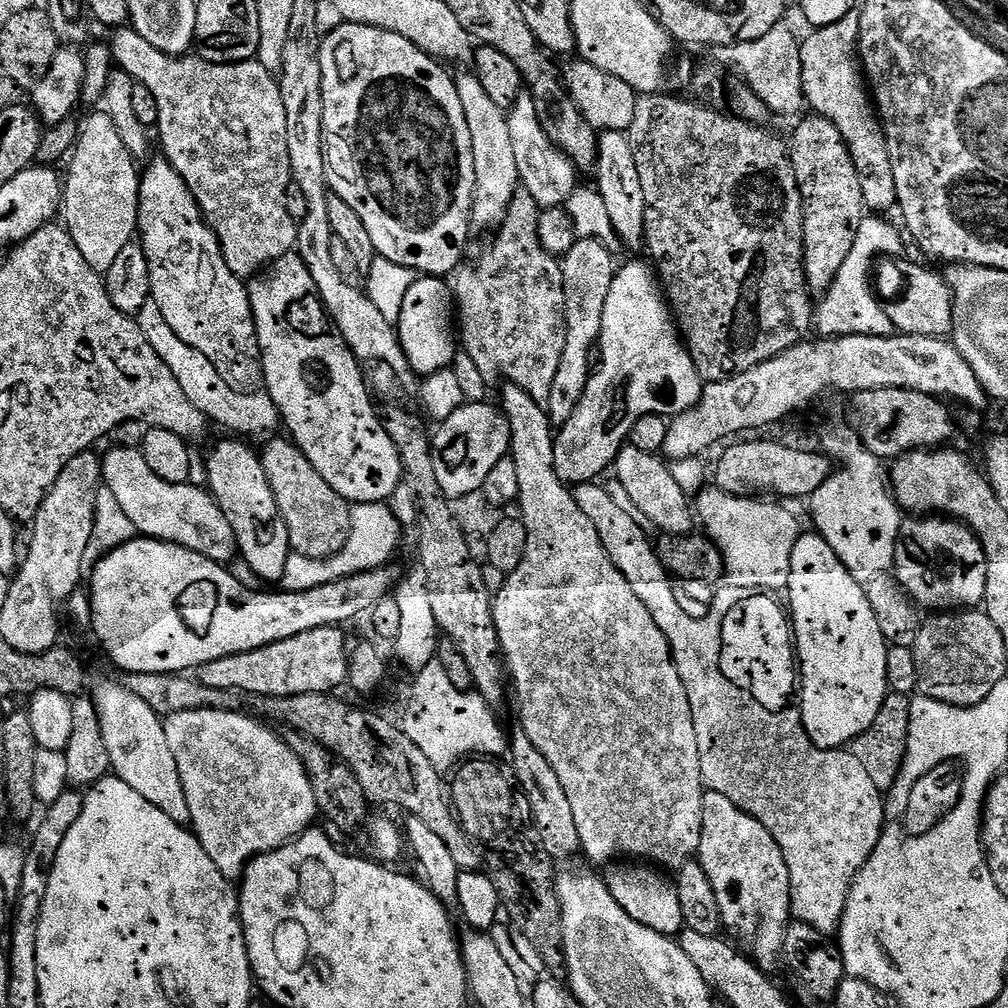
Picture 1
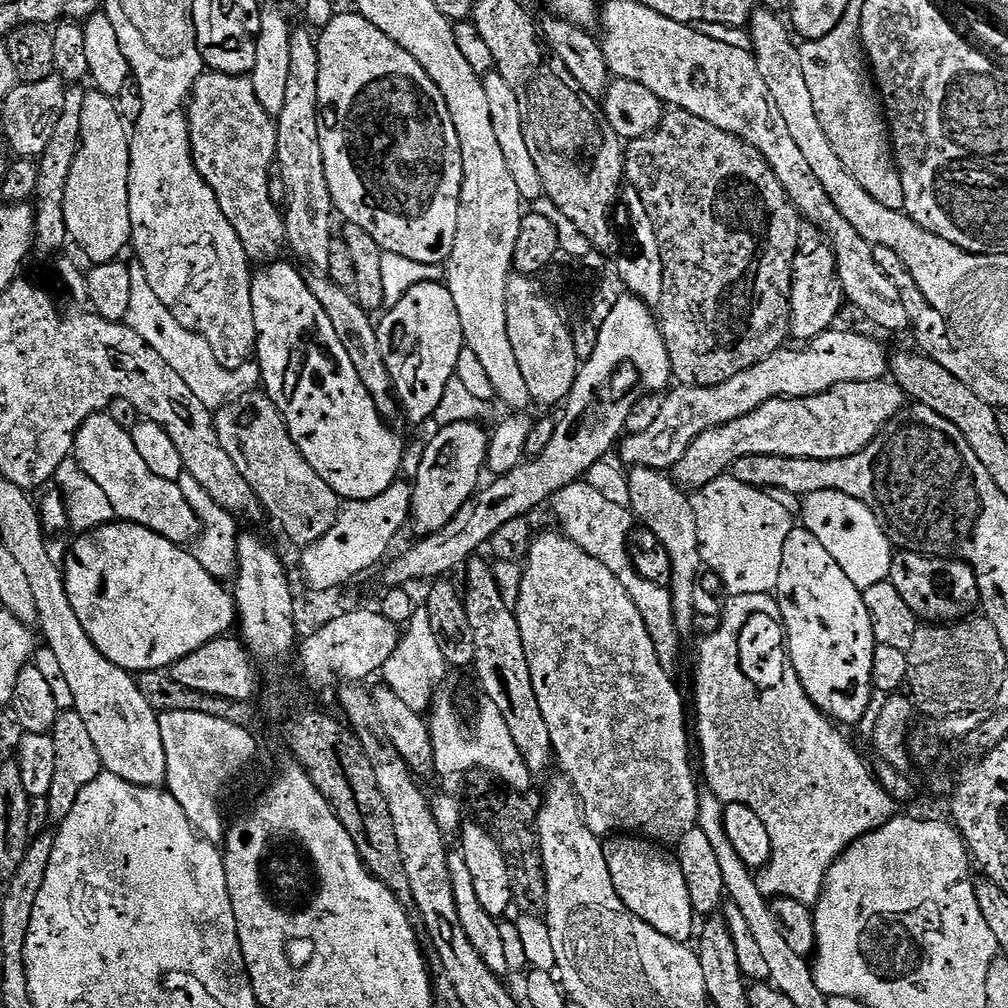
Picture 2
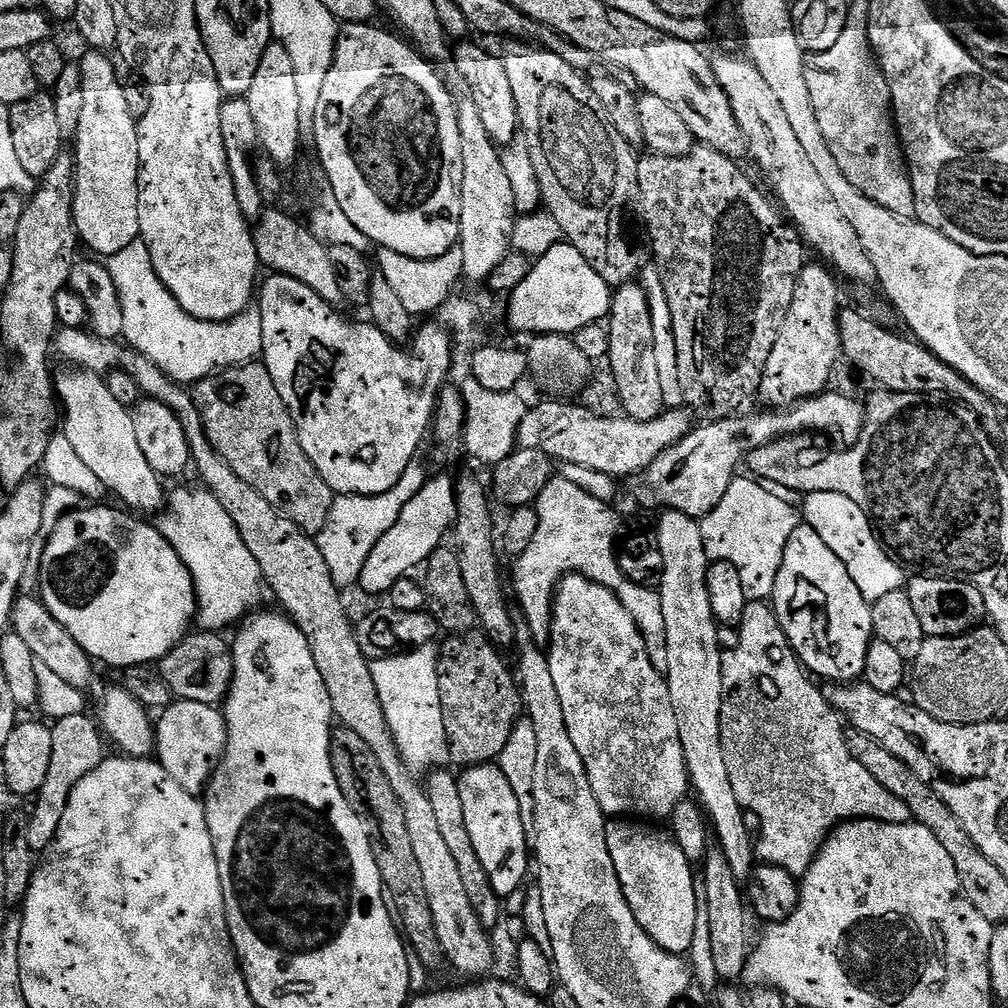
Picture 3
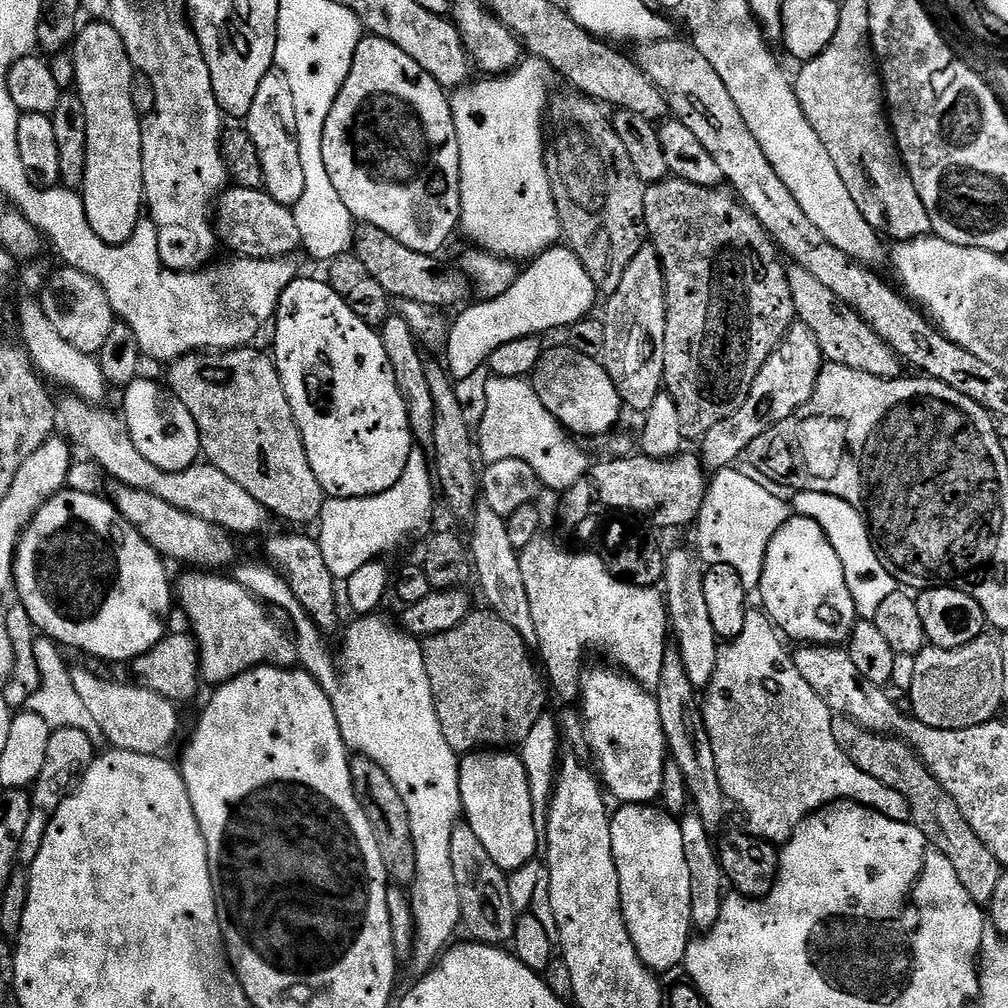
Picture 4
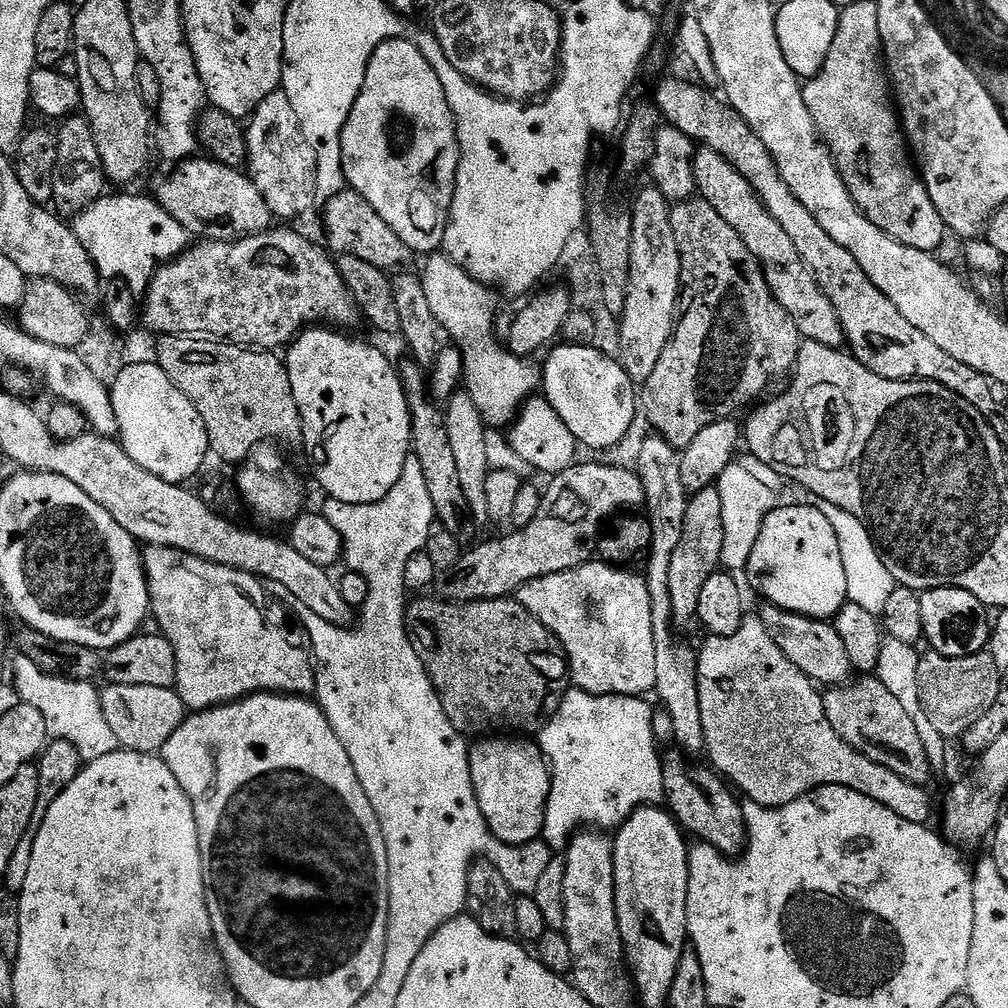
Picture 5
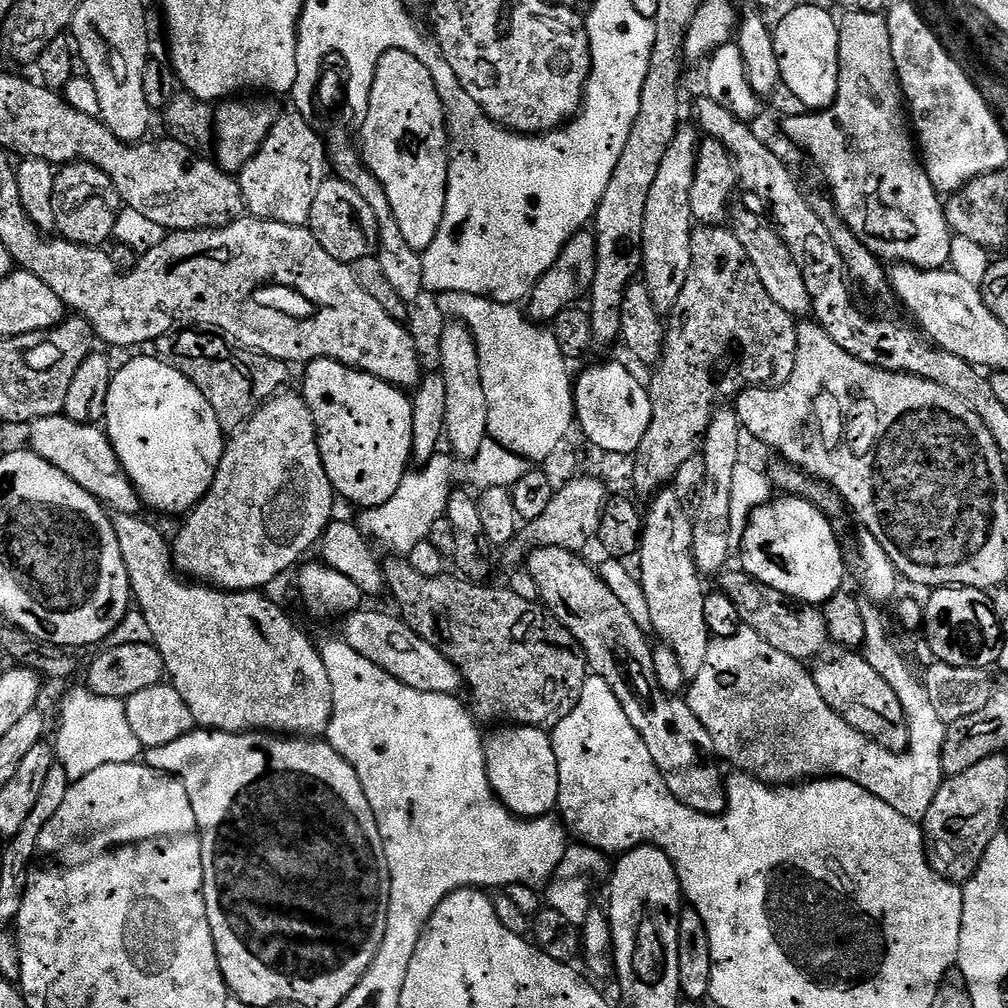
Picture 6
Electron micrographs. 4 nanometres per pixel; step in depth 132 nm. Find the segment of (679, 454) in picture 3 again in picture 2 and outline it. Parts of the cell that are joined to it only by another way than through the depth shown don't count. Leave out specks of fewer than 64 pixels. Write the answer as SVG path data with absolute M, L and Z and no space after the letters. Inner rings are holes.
M888 378L874 382L846 382L837 388L830 389L829 392L823 392L817 396L803 396L797 400L771 400L758 410L698 437L691 450L682 458L682 462L676 464L674 476L685 489L699 490L721 479L732 465L747 456L845 460L869 448L881 433L905 411L904 404L906 405L904 392Z

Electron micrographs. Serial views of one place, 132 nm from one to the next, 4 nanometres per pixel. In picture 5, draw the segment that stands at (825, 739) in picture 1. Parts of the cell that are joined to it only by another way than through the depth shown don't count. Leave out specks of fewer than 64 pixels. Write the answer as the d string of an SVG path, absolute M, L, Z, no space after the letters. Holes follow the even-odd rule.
M811 503L804 504L788 504L776 507L773 512L766 518L766 522L762 522L762 530L758 534L758 542L754 542L754 554L750 554L750 562L746 569L746 577L761 592L767 603L775 604L778 608L785 608L788 612L797 612L803 616L813 616L815 620L831 621L840 613L841 608L849 603L848 587L846 586L846 566L842 566L842 550L838 550L838 534L834 534L834 526L830 526L830 522L826 519L826 514L822 514L822 510L812 507Z

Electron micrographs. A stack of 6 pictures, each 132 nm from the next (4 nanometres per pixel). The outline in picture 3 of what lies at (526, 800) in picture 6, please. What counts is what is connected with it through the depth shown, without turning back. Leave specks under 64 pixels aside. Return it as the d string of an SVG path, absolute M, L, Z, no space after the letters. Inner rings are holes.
M471 765L463 772L465 773L459 775L458 782L466 830L473 839L474 850L477 851L495 892L502 898L513 897L523 887L528 864L530 868L530 840L524 809L499 765Z

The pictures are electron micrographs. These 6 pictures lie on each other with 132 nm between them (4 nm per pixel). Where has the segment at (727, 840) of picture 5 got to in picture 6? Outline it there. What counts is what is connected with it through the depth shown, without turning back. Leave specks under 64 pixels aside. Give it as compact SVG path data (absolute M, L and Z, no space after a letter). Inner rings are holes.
M536 546L528 556L526 571L538 586L539 603L570 630L580 643L589 669L610 686L622 710L626 710L630 726L634 726L642 742L646 742L646 750L650 750L650 758L654 766L658 766L670 794L696 812L717 815L725 807L726 788L719 770L712 765L712 739L706 734L706 726L698 722L687 699L670 698L664 692L655 677L653 645L648 644L646 632L639 628L614 590L606 586L599 571L591 568L582 557L562 546Z

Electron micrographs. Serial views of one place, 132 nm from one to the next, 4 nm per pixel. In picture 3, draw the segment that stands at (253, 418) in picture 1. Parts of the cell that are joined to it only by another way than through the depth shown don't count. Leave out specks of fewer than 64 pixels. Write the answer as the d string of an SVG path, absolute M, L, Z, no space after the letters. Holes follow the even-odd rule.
M138 238L134 242L130 242L130 246L126 246L126 250L118 250L118 254L107 257L106 266L110 270L110 278L114 278L114 286L118 286L118 298L122 302L123 343L127 347L133 348L134 351L141 352L146 358L150 358L150 362L154 362L154 366L158 366L158 370L162 370L177 384L195 386L217 370L251 364L263 353L262 338L259 331L256 331L262 326L262 314L259 307L249 306L241 316L236 316L230 321L231 326L202 322L198 318L186 314L186 310L182 310L182 306L178 306L174 294L170 294L170 290L162 282L162 278L158 278L158 274L154 270L154 262L151 261L151 256L142 239Z

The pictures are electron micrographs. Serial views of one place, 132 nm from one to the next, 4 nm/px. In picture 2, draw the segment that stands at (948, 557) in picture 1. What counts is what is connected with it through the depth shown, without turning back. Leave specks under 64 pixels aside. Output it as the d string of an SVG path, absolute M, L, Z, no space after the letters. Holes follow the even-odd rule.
M901 551L895 557L890 582L898 590L898 594L902 594L902 598L906 598L906 604L910 606L910 610L914 610L914 614L921 621L936 620L932 622L940 626L951 626L969 619L975 613L972 611L976 607L979 609L982 604L980 583L976 581L974 570L964 561L955 558L937 558L935 555L923 556L917 552Z

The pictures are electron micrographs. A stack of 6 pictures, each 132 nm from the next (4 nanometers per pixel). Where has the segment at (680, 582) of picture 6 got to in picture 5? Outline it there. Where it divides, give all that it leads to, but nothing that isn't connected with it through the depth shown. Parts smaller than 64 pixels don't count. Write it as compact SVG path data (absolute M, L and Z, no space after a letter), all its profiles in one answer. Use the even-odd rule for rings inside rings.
M655 434L647 435L642 445L636 473L643 484L644 508L651 524L651 554L644 567L644 581L650 592L652 606L652 630L656 647L656 688L655 695L662 700L663 709L671 716L674 725L674 742L685 755L705 751L702 730L701 700L698 698L697 653L678 644L672 637L672 607L670 606L669 574L670 559L682 538L683 519L686 518L689 493L682 482L679 451L665 439Z

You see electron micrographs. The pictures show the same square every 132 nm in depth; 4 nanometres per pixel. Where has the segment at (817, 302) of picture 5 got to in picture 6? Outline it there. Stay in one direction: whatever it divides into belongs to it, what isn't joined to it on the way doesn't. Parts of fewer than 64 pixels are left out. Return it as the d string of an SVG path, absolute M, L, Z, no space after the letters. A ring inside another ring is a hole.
M744 208L735 212L736 209L730 216L730 221L732 220L730 230L736 235L738 242L742 242L742 250L746 250L746 258L750 258L754 270L758 270L758 278L762 282L762 286L766 286L766 294L770 294L770 298L774 298L774 302L778 302L778 306L782 306L782 310L786 310L789 316L793 318L807 317L812 310L810 290L806 290L802 270L798 270L780 233L765 217L764 221L762 217L755 216L754 213L747 212Z

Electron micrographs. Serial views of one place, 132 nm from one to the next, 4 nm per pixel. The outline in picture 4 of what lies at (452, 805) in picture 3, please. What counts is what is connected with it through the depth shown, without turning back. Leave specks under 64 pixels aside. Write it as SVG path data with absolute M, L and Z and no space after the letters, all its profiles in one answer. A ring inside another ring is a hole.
M457 822L450 838L450 866L454 870L454 886L460 914L459 923L469 932L471 939L478 944L490 944L493 946L504 946L511 941L514 934L514 926L518 923L516 902L512 899L512 886L509 873L499 868L498 864L490 858L489 851L482 842L475 837L474 830L467 822Z

